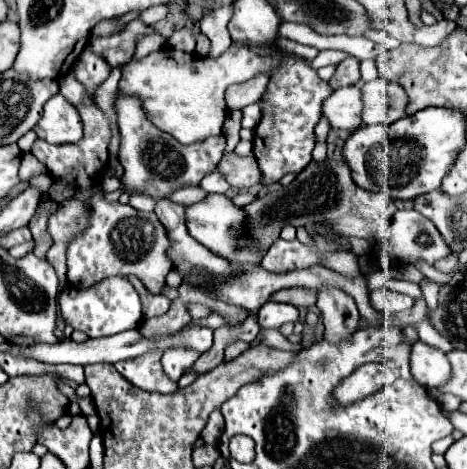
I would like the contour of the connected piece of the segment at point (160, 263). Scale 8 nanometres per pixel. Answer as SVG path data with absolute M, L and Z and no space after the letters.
M94 193L88 199L92 207L88 229L68 245L68 283L72 287L92 287L98 281L114 275L136 275L148 291L158 293L166 275L172 271L168 257L170 237L156 213L142 213L118 201L106 201L104 193Z

